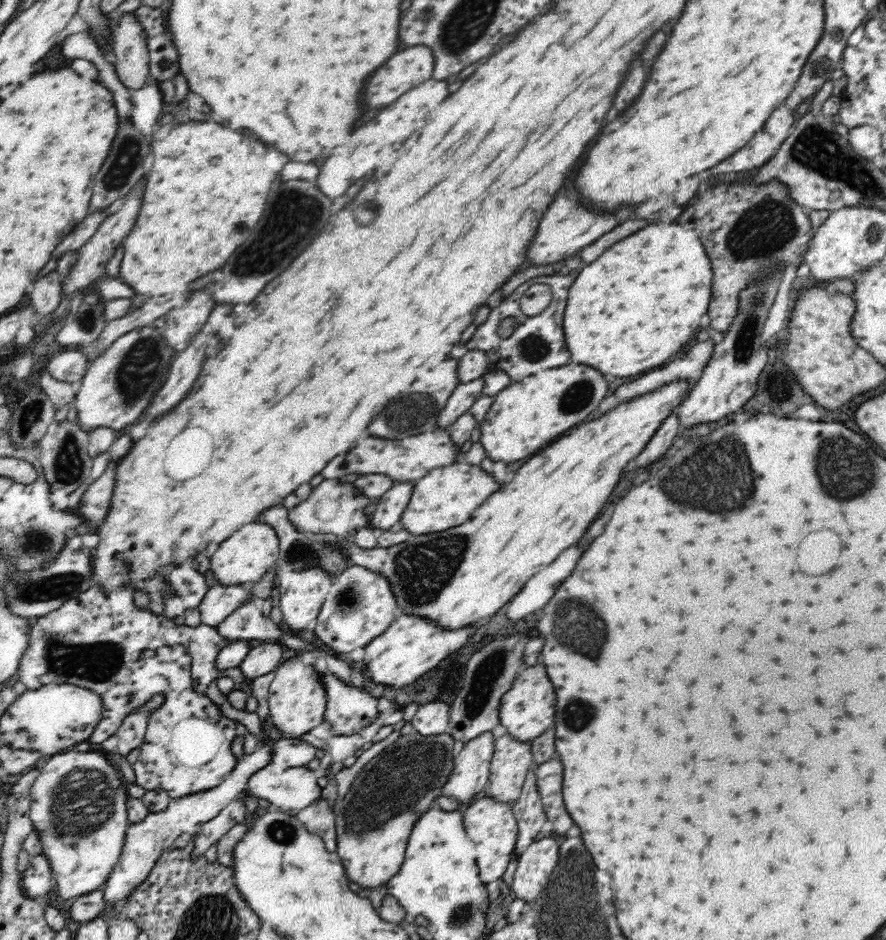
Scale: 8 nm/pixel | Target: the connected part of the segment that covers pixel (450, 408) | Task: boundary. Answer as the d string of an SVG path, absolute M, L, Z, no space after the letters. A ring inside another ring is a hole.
M484 377L471 380L467 383L459 383L454 392L448 398L446 406L442 408L436 418L435 428L448 428L461 414L470 409L470 406L483 394Z

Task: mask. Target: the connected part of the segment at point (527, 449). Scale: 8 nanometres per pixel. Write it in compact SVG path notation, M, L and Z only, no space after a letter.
M568 362L565 366L541 370L522 380L513 381L494 396L494 402L492 402L488 414L482 422L478 423L481 430L479 441L485 449L486 456L496 462L499 460L506 463L527 460L538 454L538 450L543 449L546 444L553 443L564 432L568 432L570 428L574 428L576 424L586 420L600 406L600 402L602 402L602 398L606 398L606 394L608 394L608 382L592 366Z

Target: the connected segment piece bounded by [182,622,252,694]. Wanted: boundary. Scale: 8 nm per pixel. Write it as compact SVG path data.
M204 623L198 626L182 626L182 644L188 646L188 651L192 654L192 684L196 691L206 694L207 686L214 679L228 676L232 678L238 686L248 684L252 687L252 679L244 677L240 667L218 669L216 667L216 654L229 642L218 632L216 627L208 626Z

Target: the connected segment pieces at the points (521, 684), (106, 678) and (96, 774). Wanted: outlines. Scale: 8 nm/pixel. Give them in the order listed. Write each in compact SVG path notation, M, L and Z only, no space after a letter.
M546 665L524 666L514 678L514 684L500 698L500 724L506 727L508 735L518 742L530 742L554 726L556 715L556 691L548 677Z
M93 585L76 598L64 602L58 610L38 617L36 624L32 625L28 632L28 648L20 660L15 679L19 679L30 690L38 690L42 685L55 682L82 686L103 695L122 680L123 674L134 662L166 644L162 636L170 626L172 622L164 613L155 614L150 609L139 608L128 592L106 593L104 587Z
M66 750L64 754L54 754L44 766L37 768L36 775L28 812L34 830L40 833L43 855L50 861L59 898L70 900L101 889L122 855L130 825L127 817L129 795L123 780L120 780L122 774L116 772L104 752Z

